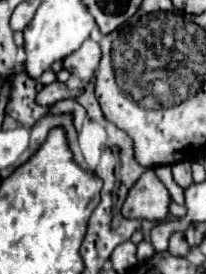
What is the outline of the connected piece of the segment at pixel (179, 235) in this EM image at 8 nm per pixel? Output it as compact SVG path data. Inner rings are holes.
M174 232L174 234L170 236L170 246L168 246L168 250L170 250L170 254L174 254L174 256L186 256L186 254L190 252L188 242L184 240L184 232Z

